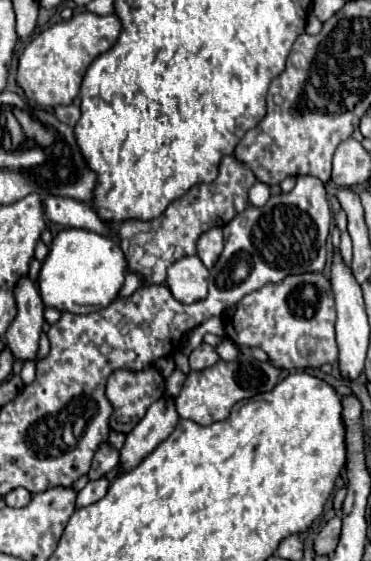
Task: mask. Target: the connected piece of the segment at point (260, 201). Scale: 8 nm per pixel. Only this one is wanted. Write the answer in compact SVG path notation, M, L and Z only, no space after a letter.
M256 183L250 191L248 191L248 203L252 207L262 207L270 197L270 187L264 183Z

